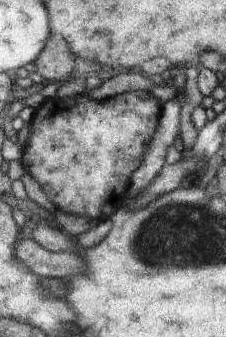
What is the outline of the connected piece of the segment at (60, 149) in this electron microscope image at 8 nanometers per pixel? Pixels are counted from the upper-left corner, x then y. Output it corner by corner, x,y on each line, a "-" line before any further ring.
140,90
128,91
110,98
97,101
93,96
76,95
74,97
52,97
47,98
42,103
42,106
36,110
31,118
30,138
22,147
22,156
20,158
26,173
30,173
32,178
43,188
46,194
45,200
50,199
59,210
63,210
68,214
78,214
88,219
93,219
94,222
100,222
111,218
112,214
124,206
125,198
127,197
127,188
131,182
132,173
140,166
142,156
146,154
147,144
157,129
159,118
161,117
162,105
152,95
151,92
140,92

